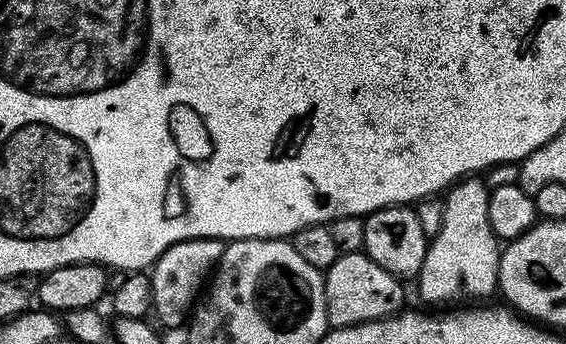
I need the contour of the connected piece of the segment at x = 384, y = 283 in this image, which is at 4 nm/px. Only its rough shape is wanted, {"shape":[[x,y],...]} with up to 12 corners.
{"shape":[[366,252],[325,269],[327,322],[348,328],[404,307],[400,277]]}

